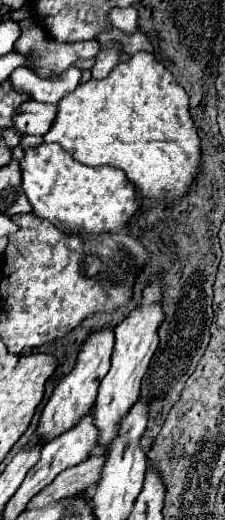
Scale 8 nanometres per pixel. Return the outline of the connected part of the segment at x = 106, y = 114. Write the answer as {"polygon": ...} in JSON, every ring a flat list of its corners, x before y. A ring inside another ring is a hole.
{"polygon":[[137,53,127,63,119,63,107,79,89,79,59,101,53,127,45,133,47,143,59,143,83,165,111,165,121,169,141,197,171,203,189,193,201,165,201,139,189,115,189,95,151,53]]}

